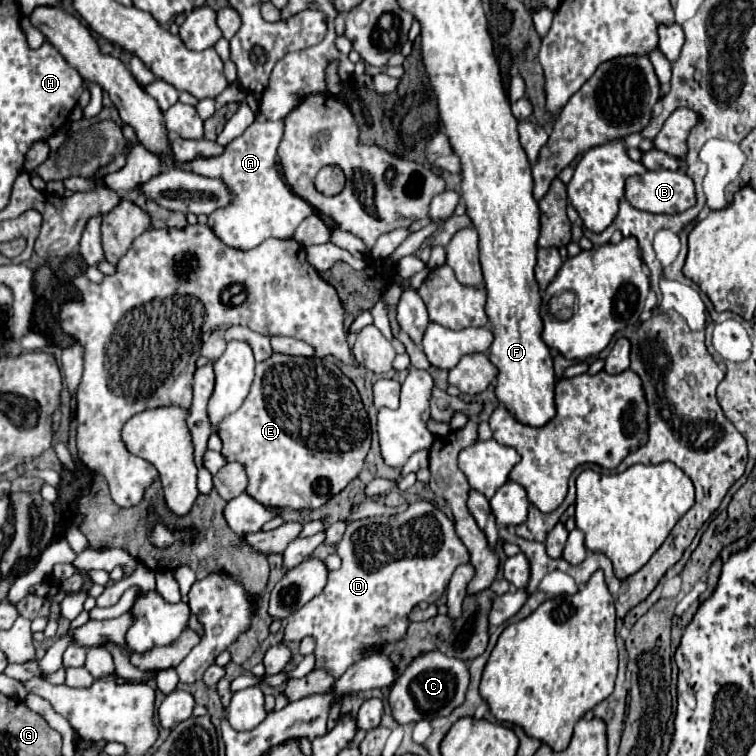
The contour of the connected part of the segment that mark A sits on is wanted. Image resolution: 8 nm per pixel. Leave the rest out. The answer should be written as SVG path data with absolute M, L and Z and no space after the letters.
M253 122L241 136L237 136L235 140L231 140L231 144L225 146L223 154L213 156L213 158L195 158L191 160L191 164L177 162L171 152L165 152L163 156L159 156L159 160L167 166L177 166L181 170L189 170L189 172L195 172L207 178L217 178L227 186L227 190L231 192L231 204L209 214L209 228L231 248L251 250L267 238L291 238L295 228L307 216L313 214L313 208L303 198L295 196L291 188L285 184L285 180L281 178L281 172L277 166L277 146L279 146L279 140L283 138L283 128L285 128L283 122Z

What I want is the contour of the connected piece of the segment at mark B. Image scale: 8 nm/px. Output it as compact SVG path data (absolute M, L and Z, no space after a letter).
M655 170L645 172L643 176L629 176L625 182L625 198L637 210L653 214L679 214L695 204L695 186L693 180L681 170Z

